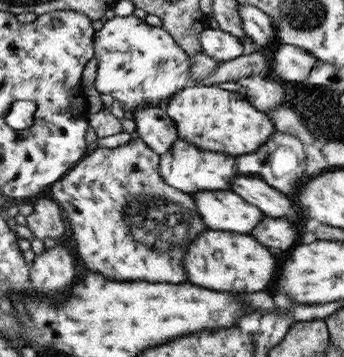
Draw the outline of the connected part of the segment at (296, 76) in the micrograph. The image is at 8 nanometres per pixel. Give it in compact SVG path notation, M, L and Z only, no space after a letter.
M280 44L271 61L273 73L290 82L306 81L306 76L314 71L316 64L318 59L312 53L288 44Z

